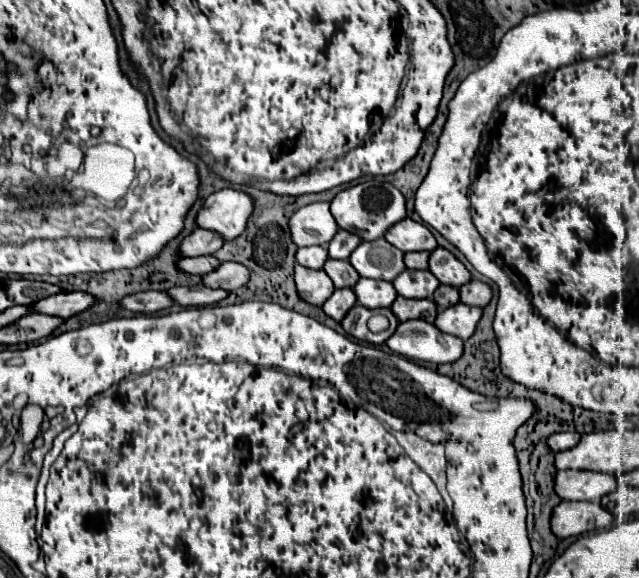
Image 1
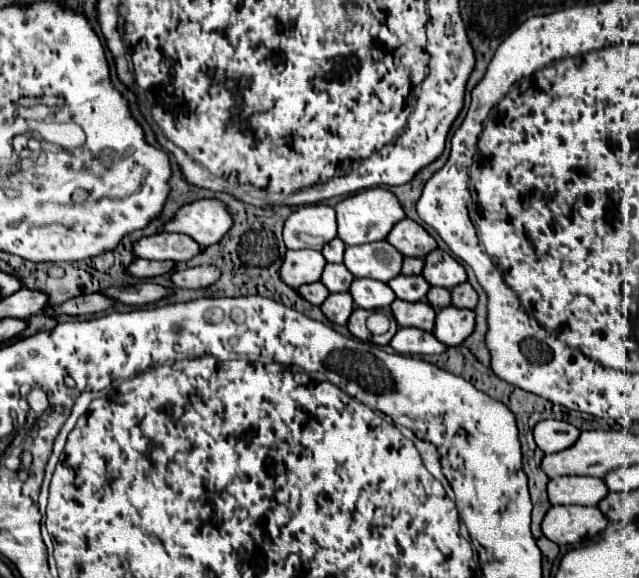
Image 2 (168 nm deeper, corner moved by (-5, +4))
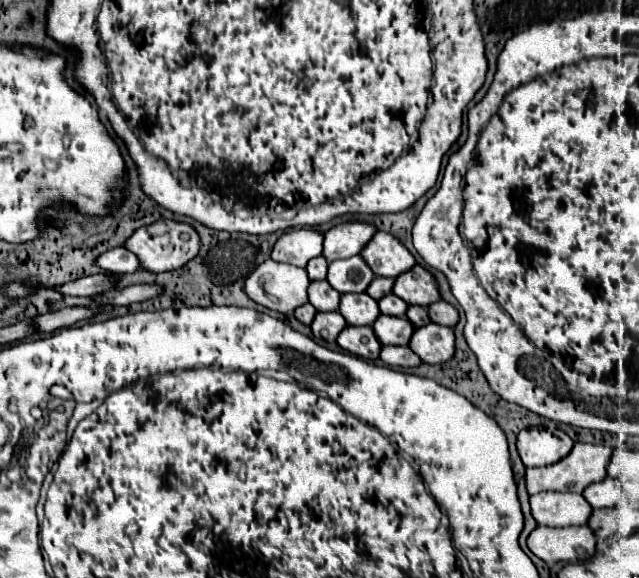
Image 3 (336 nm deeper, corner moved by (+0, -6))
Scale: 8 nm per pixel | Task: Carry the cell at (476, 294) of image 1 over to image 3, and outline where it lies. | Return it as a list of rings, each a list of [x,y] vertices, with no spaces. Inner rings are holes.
[[[438,300],[434,304],[428,306],[428,314],[430,314],[430,320],[436,322],[436,324],[444,324],[444,326],[456,326],[458,320],[460,320],[460,314],[458,310],[444,302],[444,300]]]

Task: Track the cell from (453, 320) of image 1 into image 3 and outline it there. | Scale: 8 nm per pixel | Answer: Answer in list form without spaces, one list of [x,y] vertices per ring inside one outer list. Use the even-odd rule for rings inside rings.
[[[430,322],[424,328],[418,328],[410,340],[410,348],[422,358],[426,364],[448,362],[454,354],[454,330],[450,326],[440,326]]]

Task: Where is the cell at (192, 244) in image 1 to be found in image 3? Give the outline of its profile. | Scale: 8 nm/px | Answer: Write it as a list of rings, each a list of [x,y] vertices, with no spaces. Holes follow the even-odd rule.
[[[120,246],[120,248],[112,248],[108,252],[104,252],[98,258],[98,266],[104,268],[106,272],[112,274],[126,274],[126,272],[138,272],[142,268],[140,260],[136,254],[132,254],[128,248]]]

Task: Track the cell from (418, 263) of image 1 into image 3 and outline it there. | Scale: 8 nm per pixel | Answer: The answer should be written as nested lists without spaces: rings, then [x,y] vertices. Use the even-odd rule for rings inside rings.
[[[378,276],[378,278],[374,278],[374,282],[372,282],[372,286],[366,290],[366,294],[370,294],[370,296],[376,298],[376,300],[380,300],[382,296],[386,296],[386,294],[392,292],[394,280],[396,280],[396,278],[384,278],[384,276]]]

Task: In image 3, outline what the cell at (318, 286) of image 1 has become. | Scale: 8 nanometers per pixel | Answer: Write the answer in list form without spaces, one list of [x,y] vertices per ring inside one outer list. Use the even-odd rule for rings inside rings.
[[[306,302],[306,304],[302,304],[300,308],[294,310],[294,316],[296,316],[300,322],[310,324],[310,322],[314,320],[314,316],[316,316],[316,308],[314,308],[310,302]]]

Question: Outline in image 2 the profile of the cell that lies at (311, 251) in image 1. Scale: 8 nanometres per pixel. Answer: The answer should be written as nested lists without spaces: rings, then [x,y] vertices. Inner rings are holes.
[[[287,250],[281,264],[281,282],[297,290],[301,284],[317,282],[325,268],[325,258],[317,250]]]

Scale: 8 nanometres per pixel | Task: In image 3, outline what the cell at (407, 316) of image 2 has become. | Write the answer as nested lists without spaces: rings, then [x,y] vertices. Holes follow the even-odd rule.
[[[380,316],[374,324],[372,324],[378,340],[386,346],[386,344],[398,344],[398,346],[404,346],[410,342],[412,334],[414,334],[414,324],[402,316]]]

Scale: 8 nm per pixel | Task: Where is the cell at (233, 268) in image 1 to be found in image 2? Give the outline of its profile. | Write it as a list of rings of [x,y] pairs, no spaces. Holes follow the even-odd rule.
[[[197,266],[197,268],[171,272],[169,278],[171,278],[173,286],[177,286],[177,288],[205,288],[219,278],[217,274],[219,272],[213,266]]]

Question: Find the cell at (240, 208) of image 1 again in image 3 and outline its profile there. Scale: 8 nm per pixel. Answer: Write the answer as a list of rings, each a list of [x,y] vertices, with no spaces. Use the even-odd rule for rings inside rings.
[[[162,220],[162,222],[156,222],[152,226],[144,226],[144,228],[136,230],[126,240],[124,246],[128,250],[132,250],[140,258],[144,270],[150,270],[150,272],[168,272],[168,270],[182,268],[184,264],[188,264],[192,258],[198,256],[198,252],[200,252],[200,234],[188,222]]]

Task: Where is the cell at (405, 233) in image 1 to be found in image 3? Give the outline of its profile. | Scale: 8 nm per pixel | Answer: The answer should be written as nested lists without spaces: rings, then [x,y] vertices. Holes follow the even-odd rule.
[[[376,232],[370,246],[362,252],[364,260],[372,270],[376,270],[378,276],[400,276],[408,272],[412,266],[416,266],[414,254],[390,232]]]

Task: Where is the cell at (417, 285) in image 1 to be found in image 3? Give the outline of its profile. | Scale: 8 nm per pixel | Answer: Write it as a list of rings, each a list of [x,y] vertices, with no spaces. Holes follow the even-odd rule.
[[[394,294],[384,296],[378,302],[378,306],[380,306],[380,312],[388,314],[388,316],[406,316],[406,310],[408,310],[408,304],[402,298],[394,296]]]

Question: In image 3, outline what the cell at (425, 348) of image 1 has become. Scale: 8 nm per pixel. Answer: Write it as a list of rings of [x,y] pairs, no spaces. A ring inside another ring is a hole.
[[[382,346],[380,358],[388,366],[412,368],[412,366],[420,366],[422,364],[422,360],[416,354],[412,354],[412,350],[408,346]]]

